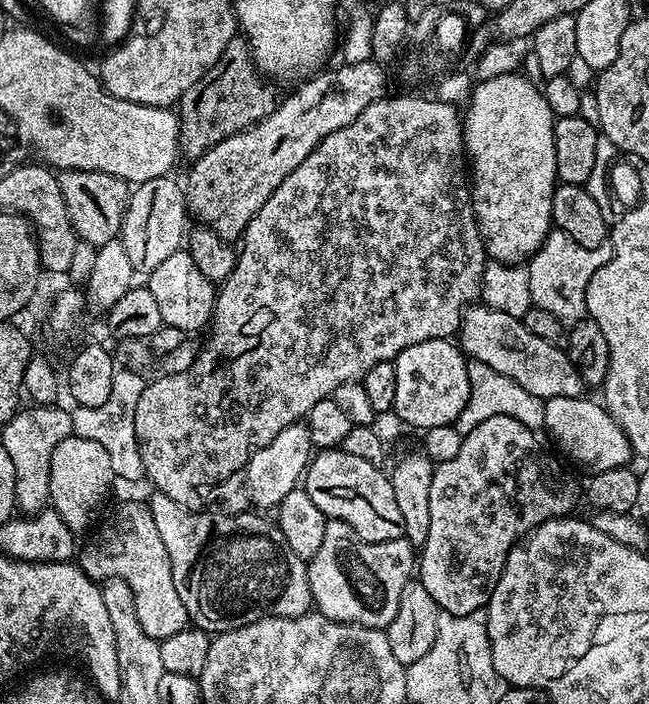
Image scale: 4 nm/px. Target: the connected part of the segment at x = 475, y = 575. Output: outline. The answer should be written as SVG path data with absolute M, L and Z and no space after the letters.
M495 416L486 418L474 430L470 430L460 441L458 454L449 460L441 460L435 465L432 481L430 482L430 534L426 534L426 542L418 552L418 578L422 586L430 593L430 598L434 598L436 605L440 607L441 613L450 616L469 616L472 612L481 611L487 605L490 594L506 566L506 558L515 544L527 537L528 533L535 530L540 524L545 524L548 520L558 520L569 515L568 512L576 504L576 484L560 469L560 464L540 445L537 433L528 428L516 418L509 416Z

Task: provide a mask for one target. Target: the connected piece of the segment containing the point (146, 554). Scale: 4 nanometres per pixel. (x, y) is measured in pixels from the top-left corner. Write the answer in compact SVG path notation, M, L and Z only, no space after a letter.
M128 500L118 505L109 514L108 521L100 526L91 533L92 541L79 549L80 569L97 582L126 582L126 586L130 586L134 592L134 606L138 606L138 622L142 622L142 630L158 641L175 638L178 630L189 627L190 621L186 606L182 606L182 598L178 598L178 590L174 586L170 554L166 554L162 534L158 534L154 514L148 509L147 503Z

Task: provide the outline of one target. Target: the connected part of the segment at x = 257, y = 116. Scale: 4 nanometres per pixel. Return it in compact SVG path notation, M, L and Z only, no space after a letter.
M237 34L222 50L222 58L186 94L182 94L178 101L178 115L180 118L180 151L189 161L196 160L206 150L218 146L226 138L246 130L251 124L257 124L266 118L278 103L278 95L268 84L255 60L252 50L243 35Z

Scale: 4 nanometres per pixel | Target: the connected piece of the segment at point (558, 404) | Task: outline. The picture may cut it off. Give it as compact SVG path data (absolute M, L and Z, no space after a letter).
M587 397L576 398L552 398L543 403L544 423L543 427L548 428L556 443L578 463L588 466L590 470L601 472L602 470L612 470L625 467L633 457L633 450L629 446L629 440L625 432L617 426L607 409L601 403L588 400Z

